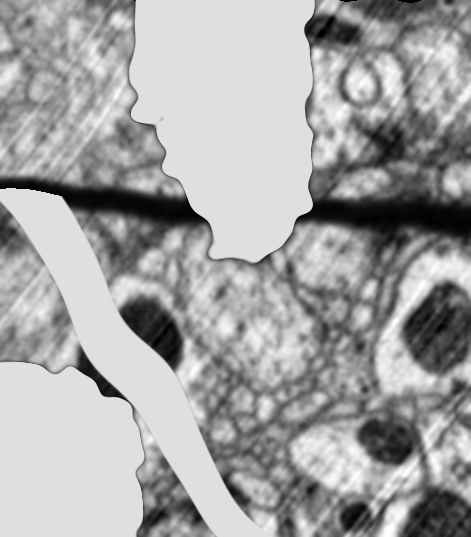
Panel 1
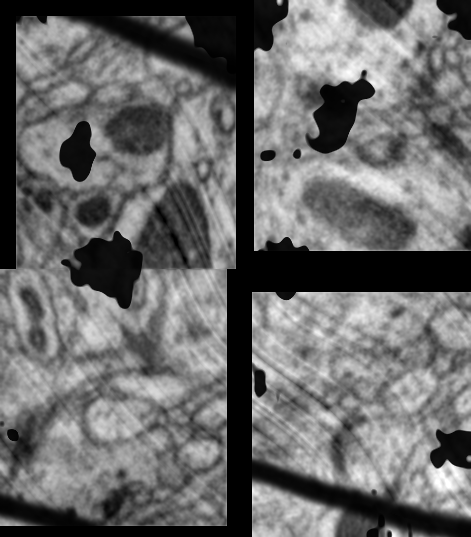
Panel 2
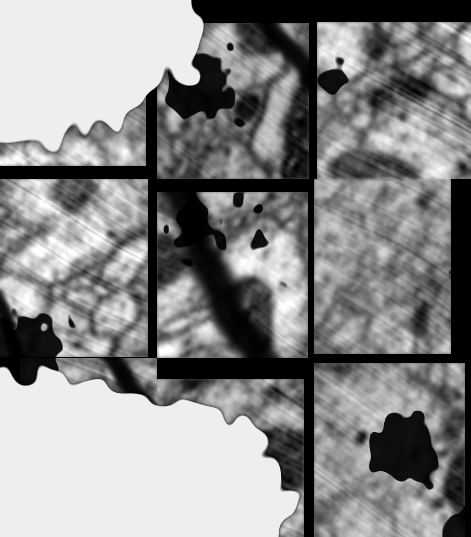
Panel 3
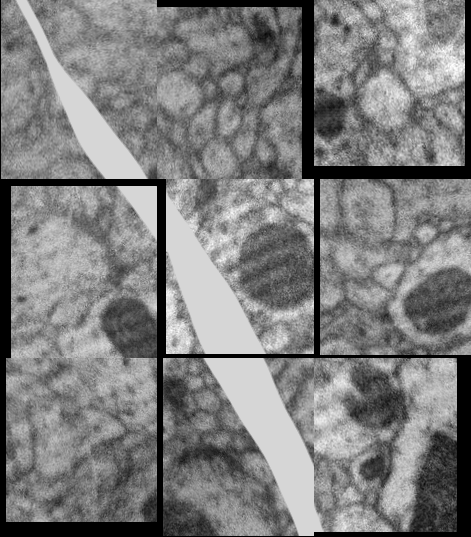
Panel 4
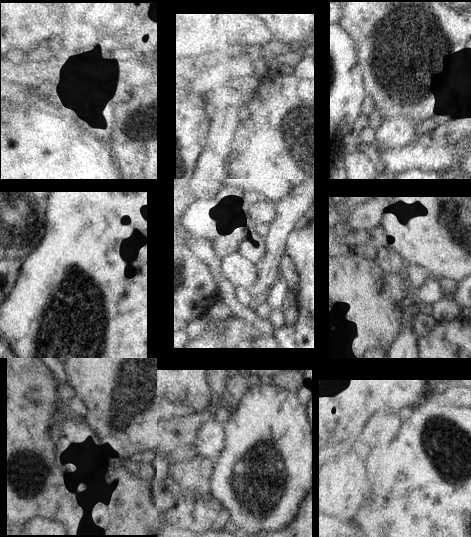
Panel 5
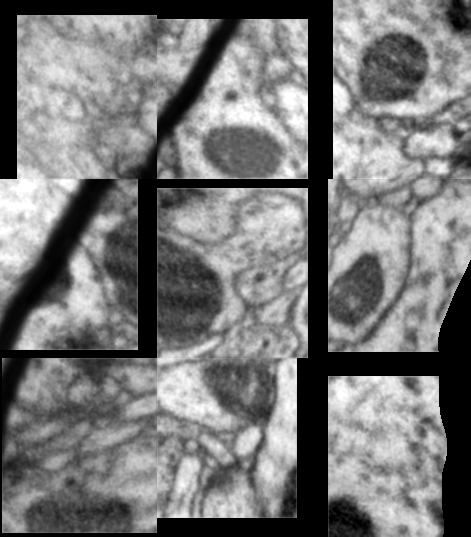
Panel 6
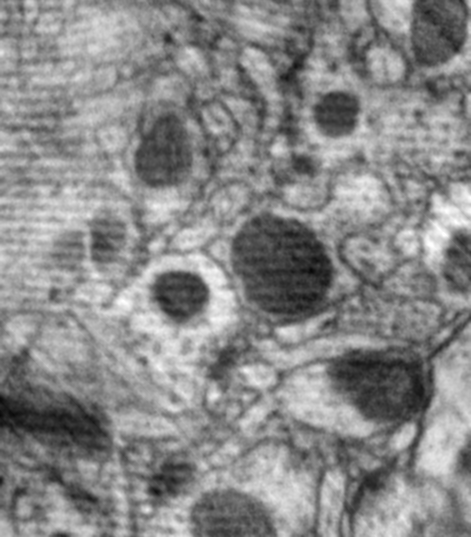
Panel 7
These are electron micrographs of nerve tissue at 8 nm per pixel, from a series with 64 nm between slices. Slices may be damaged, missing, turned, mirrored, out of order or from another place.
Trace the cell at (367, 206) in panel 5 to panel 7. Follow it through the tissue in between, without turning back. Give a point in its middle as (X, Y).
(251, 421)

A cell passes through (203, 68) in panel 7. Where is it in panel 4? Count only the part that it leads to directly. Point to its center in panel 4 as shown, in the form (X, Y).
(181, 96)

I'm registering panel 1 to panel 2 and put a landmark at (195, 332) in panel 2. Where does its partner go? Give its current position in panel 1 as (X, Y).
(440, 106)

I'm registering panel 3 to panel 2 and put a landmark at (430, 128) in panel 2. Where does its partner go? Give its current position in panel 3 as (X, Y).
(394, 80)

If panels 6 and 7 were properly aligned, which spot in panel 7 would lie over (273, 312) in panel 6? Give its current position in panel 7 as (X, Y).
(397, 284)

